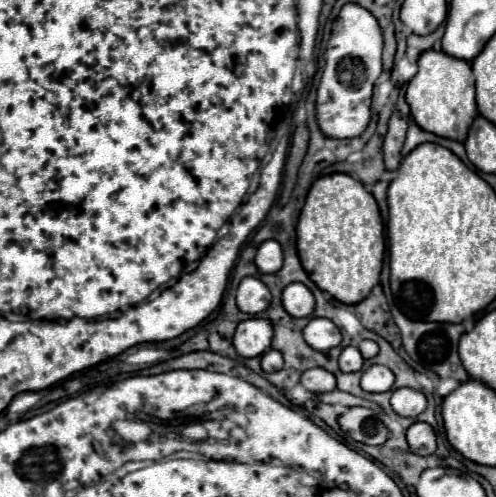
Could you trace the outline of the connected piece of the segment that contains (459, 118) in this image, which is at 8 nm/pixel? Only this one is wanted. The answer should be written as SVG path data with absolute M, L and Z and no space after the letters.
M428 49L418 59L418 73L408 83L406 101L412 111L412 119L424 129L440 137L464 141L470 123L478 115L474 97L474 79L470 63L450 57L444 51Z

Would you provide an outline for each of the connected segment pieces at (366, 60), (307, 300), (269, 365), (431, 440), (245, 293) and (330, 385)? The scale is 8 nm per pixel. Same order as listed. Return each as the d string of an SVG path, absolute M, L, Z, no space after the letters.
M348 3L332 23L332 35L326 47L326 65L316 91L316 119L320 131L330 139L360 137L370 123L372 87L382 73L382 31L360 5Z
M290 283L282 291L282 305L292 317L310 317L314 313L316 301L304 283Z
M270 349L270 351L266 351L266 353L262 355L262 369L264 369L266 373L278 371L278 369L282 369L282 365L284 365L282 353L278 353L276 349Z
M422 421L412 423L408 427L406 439L408 439L412 453L416 453L416 455L428 457L436 451L436 435L434 435L434 429L428 423L422 423Z
M244 277L238 287L236 301L238 301L238 309L242 313L256 315L270 305L272 295L270 295L268 287L258 277Z
M308 369L302 373L300 383L304 389L312 391L312 393L328 393L336 389L336 377L326 371L326 369Z

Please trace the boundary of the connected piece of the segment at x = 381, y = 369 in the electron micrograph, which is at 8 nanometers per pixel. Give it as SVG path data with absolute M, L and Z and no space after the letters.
M372 365L362 373L360 387L364 391L382 393L382 391L390 391L392 385L394 385L394 373L390 369L386 369L384 365Z

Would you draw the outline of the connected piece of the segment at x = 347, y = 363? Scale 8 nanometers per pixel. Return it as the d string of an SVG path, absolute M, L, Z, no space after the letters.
M344 347L338 363L340 363L340 369L342 369L344 373L360 371L360 369L364 367L364 357L362 357L362 353L360 353L356 347Z

